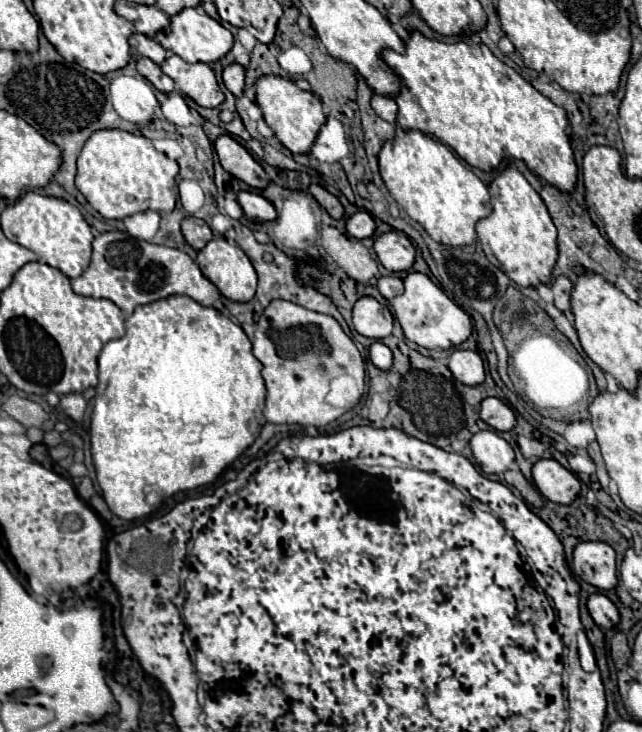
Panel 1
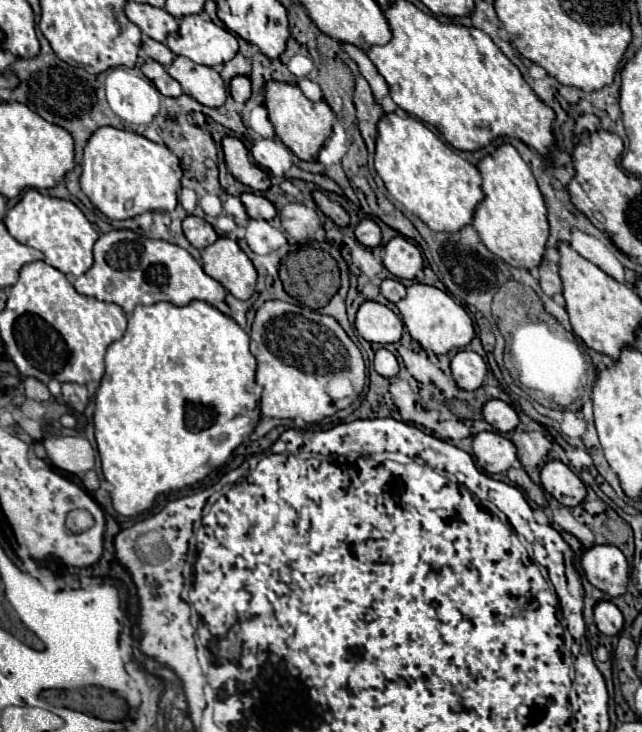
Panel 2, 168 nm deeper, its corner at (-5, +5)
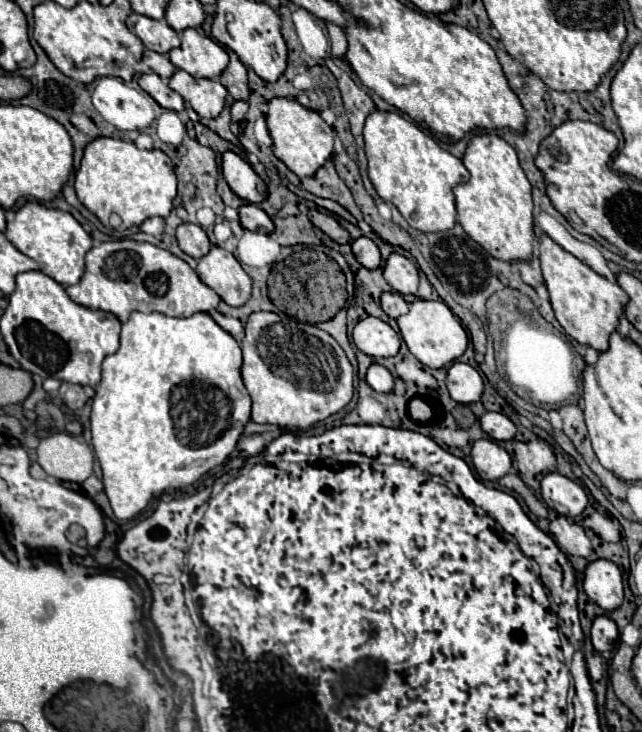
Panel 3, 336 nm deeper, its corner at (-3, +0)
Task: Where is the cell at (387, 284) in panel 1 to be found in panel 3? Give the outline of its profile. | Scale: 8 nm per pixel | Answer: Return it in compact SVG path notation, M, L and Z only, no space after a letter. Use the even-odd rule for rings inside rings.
M384 292L382 294L382 310L390 316L390 318L398 318L402 314L408 312L408 304L406 300L400 296L400 294L390 294L390 292Z

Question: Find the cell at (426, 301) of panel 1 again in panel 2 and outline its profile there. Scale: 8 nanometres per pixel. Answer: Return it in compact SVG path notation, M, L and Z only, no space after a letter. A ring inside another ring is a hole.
M414 283L408 287L408 295L402 301L398 301L396 307L412 339L416 339L426 351L440 355L458 347L466 347L474 339L474 323L470 315L464 311L462 305L454 303L454 299L438 287Z

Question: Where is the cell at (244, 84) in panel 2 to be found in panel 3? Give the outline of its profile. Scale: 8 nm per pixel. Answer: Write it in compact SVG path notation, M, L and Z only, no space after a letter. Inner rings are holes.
M234 102L232 104L232 108L230 108L230 114L232 114L232 130L240 126L240 122L246 116L246 112L248 112L248 104L246 102Z

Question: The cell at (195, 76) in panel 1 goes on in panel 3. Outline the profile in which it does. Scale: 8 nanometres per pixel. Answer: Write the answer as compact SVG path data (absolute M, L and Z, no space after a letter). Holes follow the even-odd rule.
M176 70L170 78L170 88L178 92L202 118L216 118L228 98L226 88L214 80L196 80L184 70Z

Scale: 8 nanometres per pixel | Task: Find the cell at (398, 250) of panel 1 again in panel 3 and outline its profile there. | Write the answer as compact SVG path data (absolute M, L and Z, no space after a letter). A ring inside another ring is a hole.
M390 254L384 266L386 282L402 296L418 296L418 268L402 254Z

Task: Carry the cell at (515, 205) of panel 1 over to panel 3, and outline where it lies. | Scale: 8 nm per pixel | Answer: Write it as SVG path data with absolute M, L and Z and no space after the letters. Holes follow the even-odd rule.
M478 134L468 142L462 162L470 172L470 180L466 184L454 186L454 198L456 218L464 232L498 260L512 262L532 256L534 206L530 196L530 182L520 168L516 150L496 134Z

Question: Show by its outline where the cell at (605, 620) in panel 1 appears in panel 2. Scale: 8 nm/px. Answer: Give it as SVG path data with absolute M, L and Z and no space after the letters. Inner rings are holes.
M598 601L594 607L594 621L600 633L604 635L616 635L622 631L624 617L622 611L612 601Z

